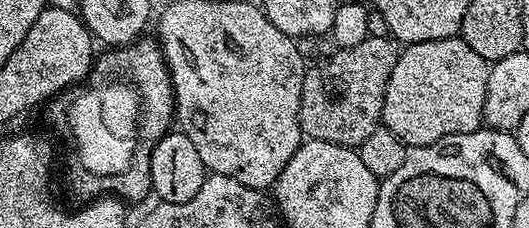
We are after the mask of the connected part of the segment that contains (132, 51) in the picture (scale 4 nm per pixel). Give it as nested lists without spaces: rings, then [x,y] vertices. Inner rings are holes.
[[[148,36],[141,37],[139,40],[121,47],[124,54],[120,54],[120,62],[152,90],[152,110],[148,110],[148,118],[144,118],[144,146],[140,146],[140,158],[136,158],[136,166],[124,174],[124,178],[100,178],[100,182],[88,182],[88,174],[72,174],[71,170],[65,169],[64,180],[68,184],[71,194],[78,199],[79,203],[87,204],[100,197],[113,194],[115,197],[131,202],[140,202],[146,196],[151,195],[152,173],[150,172],[150,160],[144,154],[148,154],[148,146],[157,146],[158,143],[169,133],[174,126],[176,116],[176,97],[172,87],[172,77],[168,71],[168,65],[164,59],[164,53],[160,50],[159,41],[148,39]]]

